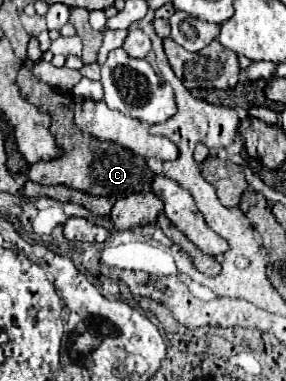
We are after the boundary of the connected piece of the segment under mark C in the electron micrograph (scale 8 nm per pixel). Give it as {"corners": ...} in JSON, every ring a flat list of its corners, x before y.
{"corners":[[21,68,17,74,17,86,21,88,23,96,33,102,35,106,43,108,45,112,51,114,51,132,57,140,57,144,63,148,61,158,49,160,49,162,37,162,29,168,29,180,45,186,55,186,63,184,87,194,95,196,107,196,111,202,119,200,121,196,137,194,137,192,149,192,155,174,147,168,145,158,137,156,135,152,115,144,115,142,99,142,97,138,83,134,75,122,73,122,73,96,71,94,59,94,57,90,49,88,45,82,31,78,35,76,29,68]]}

